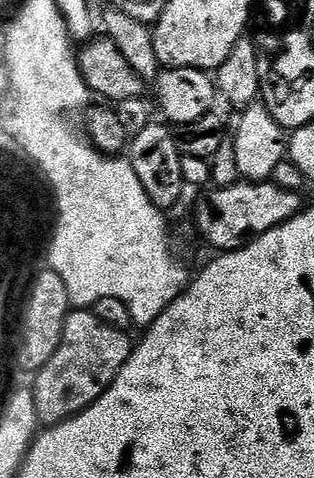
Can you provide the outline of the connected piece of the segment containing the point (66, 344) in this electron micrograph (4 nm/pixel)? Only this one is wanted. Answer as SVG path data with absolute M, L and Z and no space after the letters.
M72 310L65 321L65 329L57 353L34 376L33 390L40 424L64 423L66 419L80 415L89 405L93 405L93 401L100 399L111 388L111 382L115 380L117 373L121 373L125 361L129 361L133 350L133 339L130 339L131 337L126 331L118 331L113 329L113 325L105 325L105 321L101 321L95 316L94 310Z

